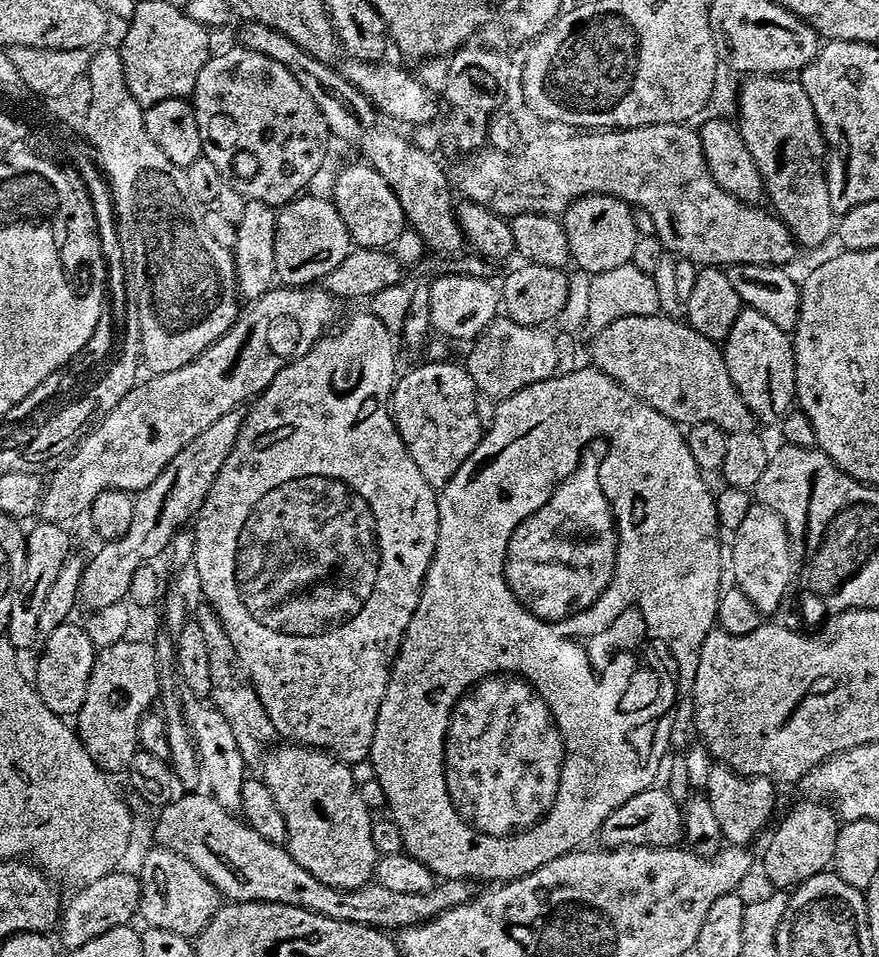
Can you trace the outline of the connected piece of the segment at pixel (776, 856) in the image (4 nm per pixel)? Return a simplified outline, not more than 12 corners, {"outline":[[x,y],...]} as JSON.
{"outline":[[798,808],[764,852],[764,876],[792,890],[829,871],[835,811]]}

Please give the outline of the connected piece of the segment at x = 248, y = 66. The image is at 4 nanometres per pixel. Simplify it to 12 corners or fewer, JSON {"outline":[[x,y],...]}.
{"outline":[[213,55],[194,107],[231,191],[279,210],[324,119],[271,55]]}

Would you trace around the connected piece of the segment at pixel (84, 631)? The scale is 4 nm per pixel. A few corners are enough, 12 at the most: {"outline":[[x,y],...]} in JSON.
{"outline":[[87,627],[46,636],[34,684],[61,718],[79,717],[98,644]]}

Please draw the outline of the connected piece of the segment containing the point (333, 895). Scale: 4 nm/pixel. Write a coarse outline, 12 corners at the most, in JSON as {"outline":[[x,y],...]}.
{"outline":[[211,795],[159,813],[157,845],[238,904],[285,904],[381,930],[416,928],[478,895],[318,882]]}

